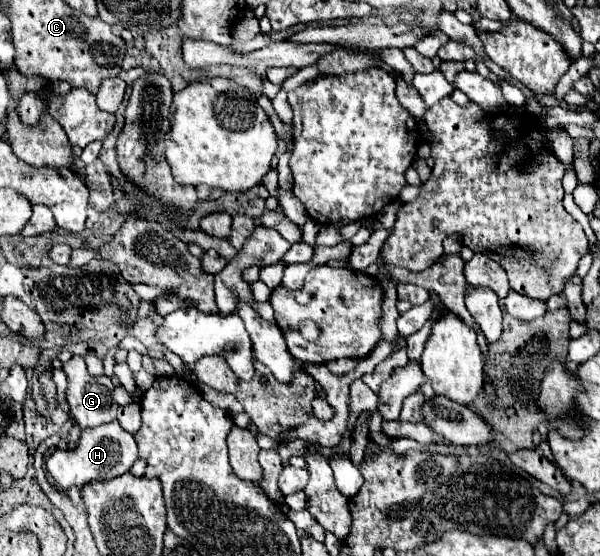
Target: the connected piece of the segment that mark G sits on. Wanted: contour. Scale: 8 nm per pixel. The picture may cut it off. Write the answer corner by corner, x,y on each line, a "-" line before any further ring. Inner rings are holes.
72,356
62,364
68,378
66,398
70,412
80,428
94,428
116,420
118,404
112,398
114,384
108,376
90,376
84,358

